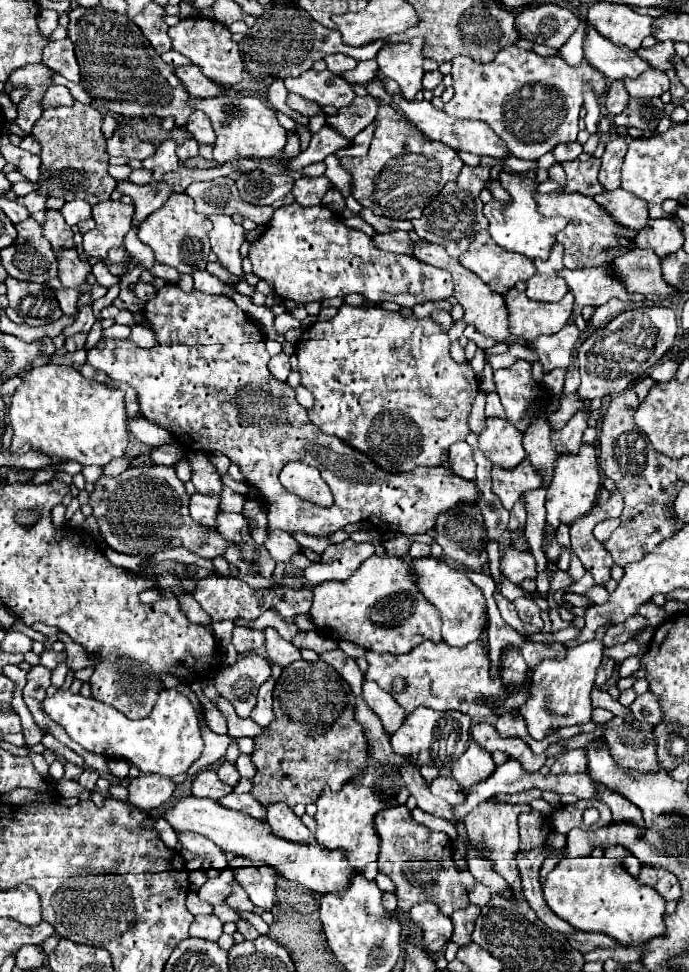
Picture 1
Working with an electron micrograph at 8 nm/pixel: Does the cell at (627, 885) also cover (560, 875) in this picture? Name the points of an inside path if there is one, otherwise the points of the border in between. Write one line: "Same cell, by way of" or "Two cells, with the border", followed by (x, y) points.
Same cell, by way of (593, 889)

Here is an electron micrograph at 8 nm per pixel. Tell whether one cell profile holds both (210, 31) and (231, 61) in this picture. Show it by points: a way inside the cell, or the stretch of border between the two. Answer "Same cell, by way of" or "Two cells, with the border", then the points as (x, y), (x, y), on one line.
Same cell, by way of (228, 60)

